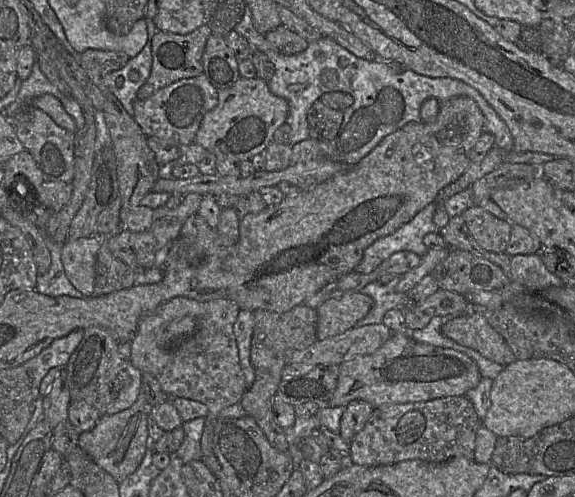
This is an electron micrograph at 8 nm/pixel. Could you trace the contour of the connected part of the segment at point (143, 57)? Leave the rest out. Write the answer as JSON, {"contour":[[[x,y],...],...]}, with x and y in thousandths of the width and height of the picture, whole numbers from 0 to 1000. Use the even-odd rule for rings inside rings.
{"contour":[[[252,36],[256,48],[257,80],[249,99],[209,141],[191,145],[181,157],[184,175],[210,205],[217,221],[230,235],[233,231],[231,207],[242,179],[261,153],[264,135],[263,80],[273,54],[261,36]]]}

